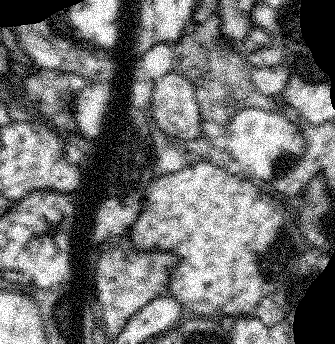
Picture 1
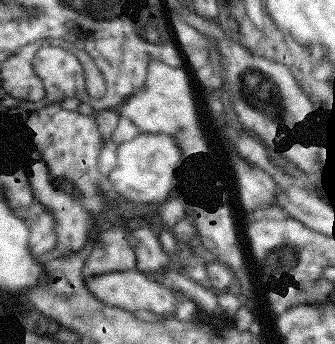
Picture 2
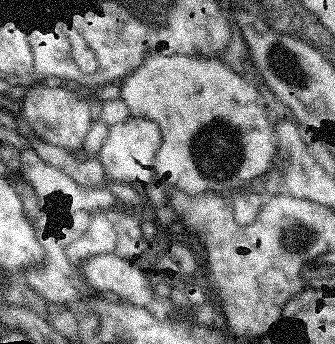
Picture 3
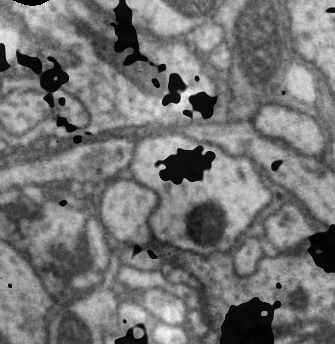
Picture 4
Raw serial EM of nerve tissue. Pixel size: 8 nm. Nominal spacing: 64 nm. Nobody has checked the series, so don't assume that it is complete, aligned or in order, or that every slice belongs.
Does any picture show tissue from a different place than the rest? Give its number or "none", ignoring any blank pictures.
1

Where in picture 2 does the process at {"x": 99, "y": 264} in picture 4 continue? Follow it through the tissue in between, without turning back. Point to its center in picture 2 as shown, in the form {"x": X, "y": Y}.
{"x": 151, "y": 258}

